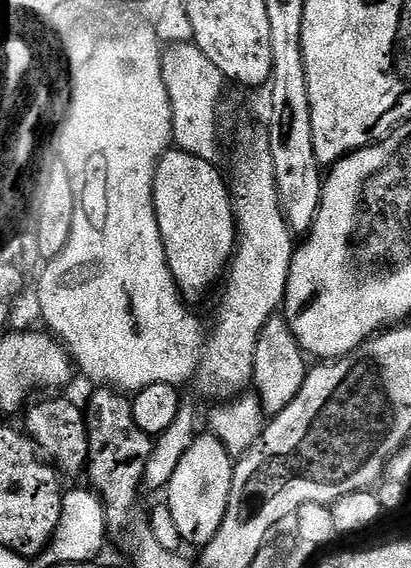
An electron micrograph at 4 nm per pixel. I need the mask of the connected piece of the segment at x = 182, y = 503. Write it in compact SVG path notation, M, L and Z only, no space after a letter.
M212 434L199 435L188 446L176 474L164 489L164 502L172 510L172 519L180 529L180 538L187 545L205 546L212 542L224 514L228 510L228 494L232 490L235 461L228 449Z

